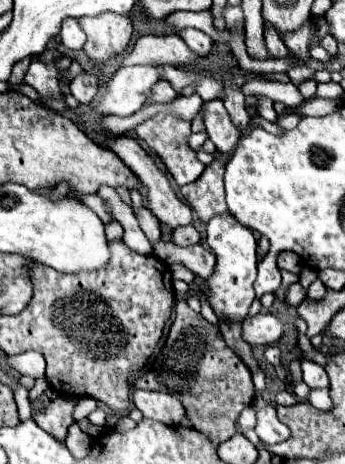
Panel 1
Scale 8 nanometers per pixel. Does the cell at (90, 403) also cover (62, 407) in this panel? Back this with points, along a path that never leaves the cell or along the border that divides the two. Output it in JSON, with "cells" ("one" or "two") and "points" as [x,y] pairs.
{"cells":"two","points":[[74,422],[73,413],[79,398]]}

